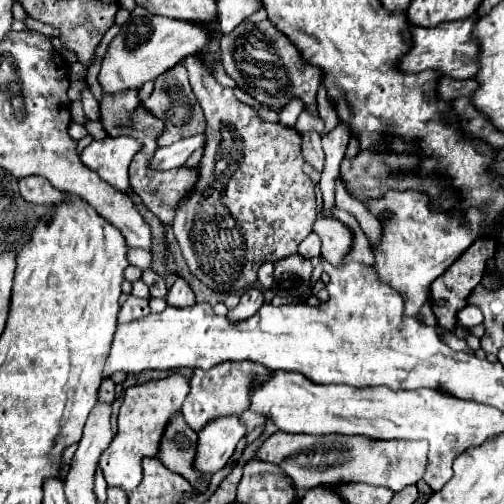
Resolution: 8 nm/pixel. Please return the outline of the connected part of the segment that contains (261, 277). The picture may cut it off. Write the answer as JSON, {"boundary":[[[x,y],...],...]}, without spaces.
{"boundary":[[[264,263],[258,271],[258,283],[262,285],[262,289],[270,289],[272,287],[272,271],[274,271],[274,265],[272,263]]]}

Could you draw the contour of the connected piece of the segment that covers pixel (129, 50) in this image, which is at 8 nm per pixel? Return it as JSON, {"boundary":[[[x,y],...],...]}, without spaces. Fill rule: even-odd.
{"boundary":[[[136,7],[130,19],[120,27],[120,33],[110,41],[108,51],[102,59],[102,69],[98,73],[98,83],[104,93],[120,93],[128,89],[138,89],[146,81],[154,81],[164,71],[180,63],[188,53],[198,53],[210,41],[208,29],[198,23],[186,23],[170,17],[160,17],[148,13],[144,7]]]}

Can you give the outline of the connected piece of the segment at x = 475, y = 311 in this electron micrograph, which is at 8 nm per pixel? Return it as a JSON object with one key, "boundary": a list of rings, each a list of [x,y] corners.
{"boundary":[[[466,305],[462,309],[462,313],[458,313],[458,319],[462,321],[464,327],[474,327],[474,325],[480,325],[482,323],[482,311],[476,307],[476,305]]]}

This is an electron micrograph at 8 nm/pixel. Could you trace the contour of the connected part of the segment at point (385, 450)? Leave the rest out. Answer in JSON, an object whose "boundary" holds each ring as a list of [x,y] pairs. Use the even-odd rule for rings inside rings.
{"boundary":[[[278,431],[256,451],[256,457],[280,465],[298,489],[330,483],[366,483],[388,487],[394,493],[422,479],[426,469],[426,441],[372,441],[360,435],[292,435]]]}

